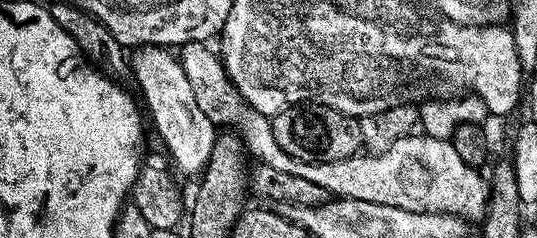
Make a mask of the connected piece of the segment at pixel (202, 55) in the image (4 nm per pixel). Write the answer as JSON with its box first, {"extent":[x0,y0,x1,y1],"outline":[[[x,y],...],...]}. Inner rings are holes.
{"extent":[178,41,490,222],"outline":[[[196,41],[181,45],[178,57],[181,62],[185,77],[191,83],[195,91],[196,102],[200,105],[200,110],[208,115],[209,120],[214,125],[222,128],[235,126],[238,129],[240,139],[245,146],[245,151],[254,160],[268,166],[275,167],[276,170],[287,171],[288,174],[299,175],[300,178],[308,178],[308,182],[316,182],[316,186],[324,186],[324,190],[334,198],[344,200],[359,200],[360,202],[380,202],[380,206],[396,206],[400,210],[412,210],[413,212],[427,212],[428,214],[452,214],[459,216],[467,222],[481,221],[486,215],[486,209],[490,202],[490,186],[487,177],[479,169],[473,168],[460,154],[456,154],[456,147],[450,140],[432,138],[425,134],[411,134],[392,142],[385,150],[375,151],[373,154],[359,154],[349,156],[336,162],[304,162],[303,160],[292,158],[276,142],[273,121],[255,110],[245,99],[235,90],[233,84],[226,77],[225,68],[221,59],[209,49],[210,46],[205,41]]]}

